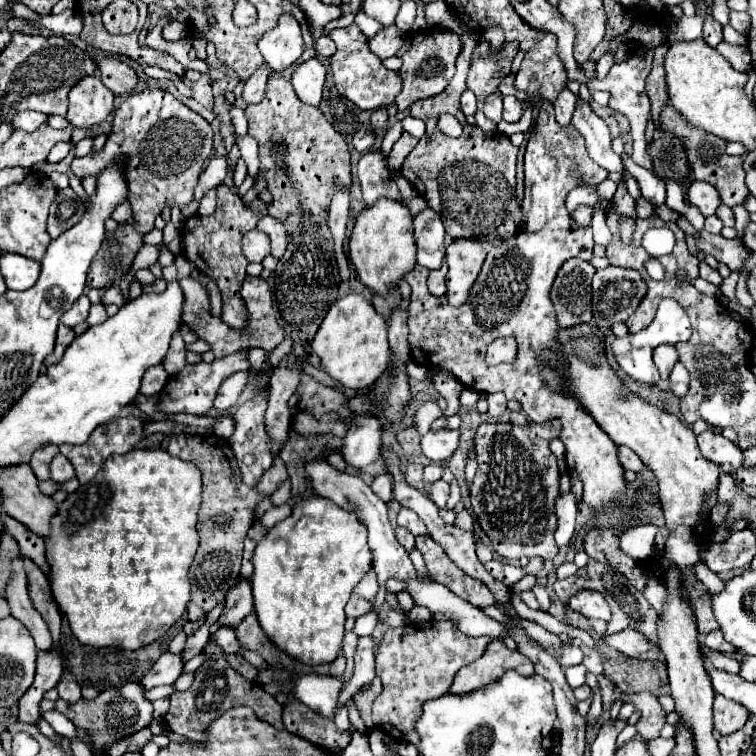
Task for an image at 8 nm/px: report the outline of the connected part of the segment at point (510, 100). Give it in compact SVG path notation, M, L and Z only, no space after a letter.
M505 96L503 106L503 120L517 122L521 118L521 102L515 96Z

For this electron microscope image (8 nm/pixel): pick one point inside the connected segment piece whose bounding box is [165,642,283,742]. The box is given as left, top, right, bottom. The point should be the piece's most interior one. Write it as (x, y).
(215, 689)

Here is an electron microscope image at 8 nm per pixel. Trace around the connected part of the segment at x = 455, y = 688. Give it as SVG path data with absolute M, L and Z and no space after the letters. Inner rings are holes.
M493 640L493 642L489 642L489 646L481 658L477 658L475 662L471 662L469 666L461 668L455 674L455 680L453 680L449 692L451 694L473 692L477 688L487 686L489 682L495 682L507 670L517 670L521 676L531 676L533 664L521 652L513 652L503 642Z

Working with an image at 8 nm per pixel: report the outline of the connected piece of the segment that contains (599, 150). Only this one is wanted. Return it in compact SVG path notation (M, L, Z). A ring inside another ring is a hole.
M579 98L571 124L583 134L583 138L587 142L589 158L593 162L597 162L599 166L603 166L607 172L619 172L623 182L625 182L627 192L633 198L641 198L641 190L639 190L637 180L623 168L621 158L611 150L611 134L609 134L605 120L593 112L593 108L587 100Z

